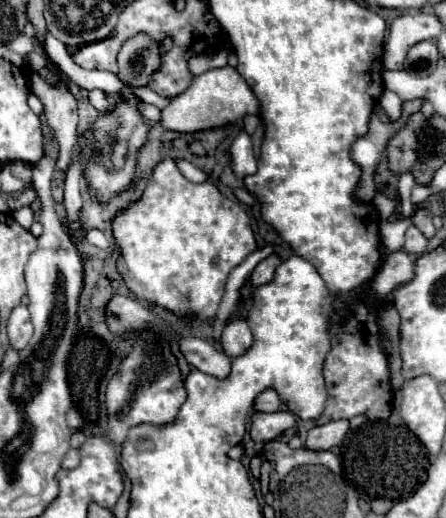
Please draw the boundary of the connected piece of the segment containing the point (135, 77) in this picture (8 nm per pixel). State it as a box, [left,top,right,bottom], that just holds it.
[119,35,171,85]

